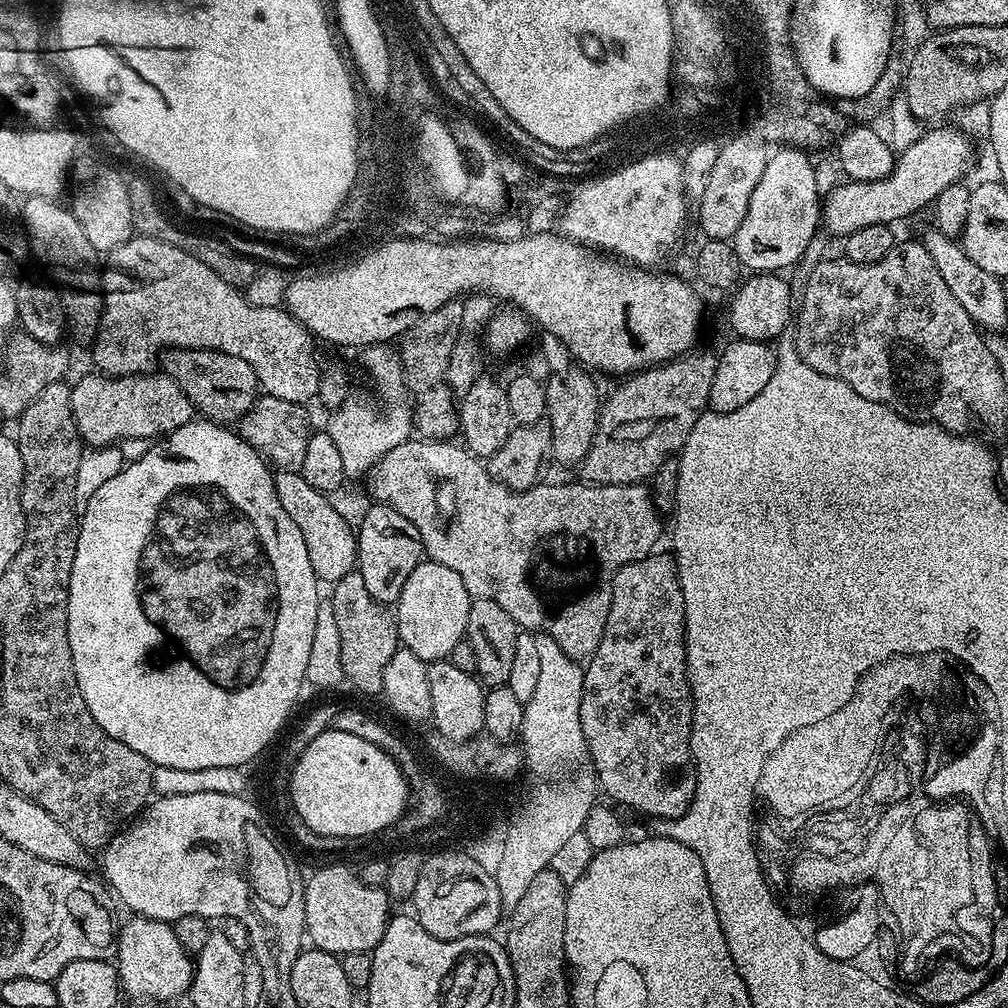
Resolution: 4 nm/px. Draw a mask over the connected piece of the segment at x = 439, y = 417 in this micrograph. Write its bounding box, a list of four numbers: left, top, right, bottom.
[398,299,463,440]

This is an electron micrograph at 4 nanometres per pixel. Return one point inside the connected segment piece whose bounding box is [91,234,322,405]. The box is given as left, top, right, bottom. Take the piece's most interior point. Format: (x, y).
(156, 295)

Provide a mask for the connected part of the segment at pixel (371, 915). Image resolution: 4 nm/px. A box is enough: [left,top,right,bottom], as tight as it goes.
[304,864,390,957]

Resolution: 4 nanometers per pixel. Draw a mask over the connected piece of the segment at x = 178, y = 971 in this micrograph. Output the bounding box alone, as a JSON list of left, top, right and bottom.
[114,915,193,1000]

